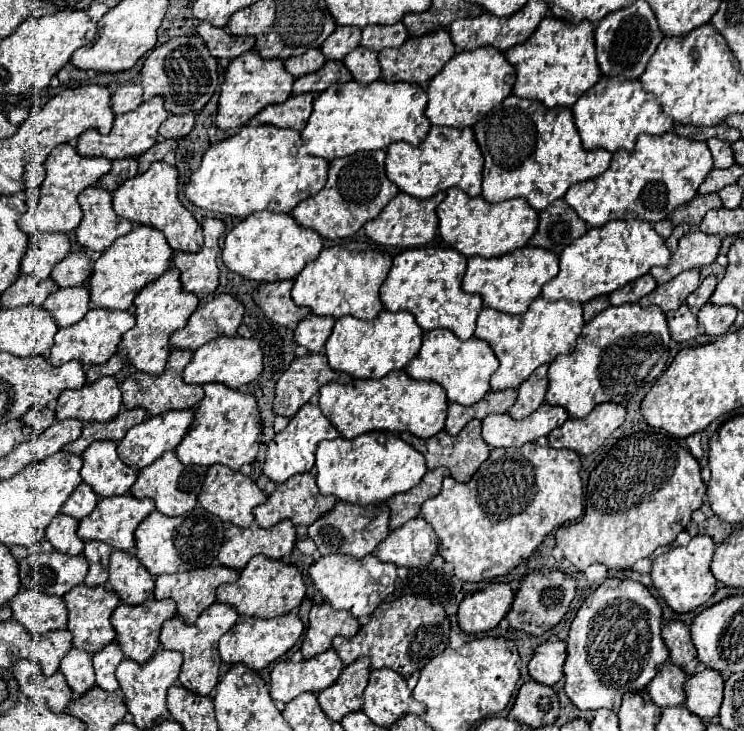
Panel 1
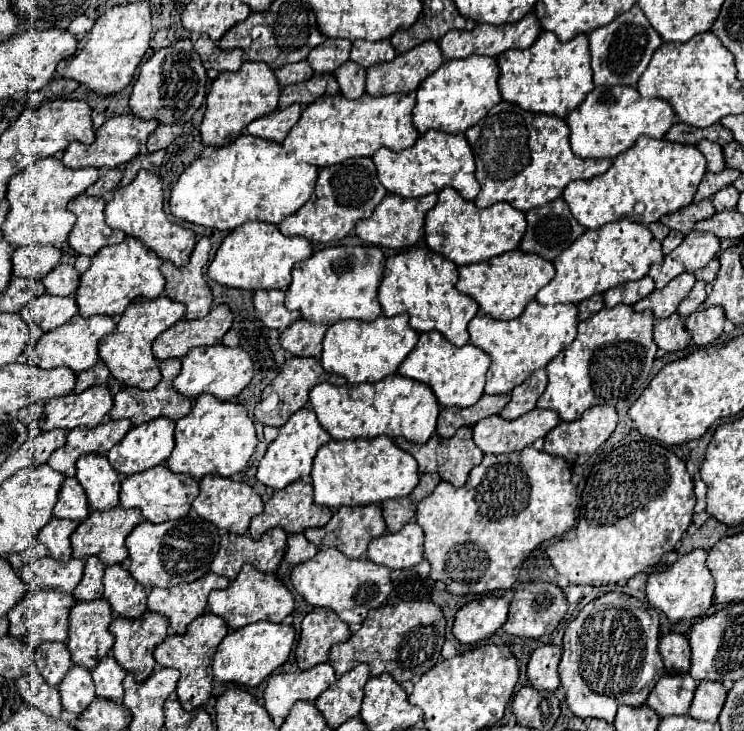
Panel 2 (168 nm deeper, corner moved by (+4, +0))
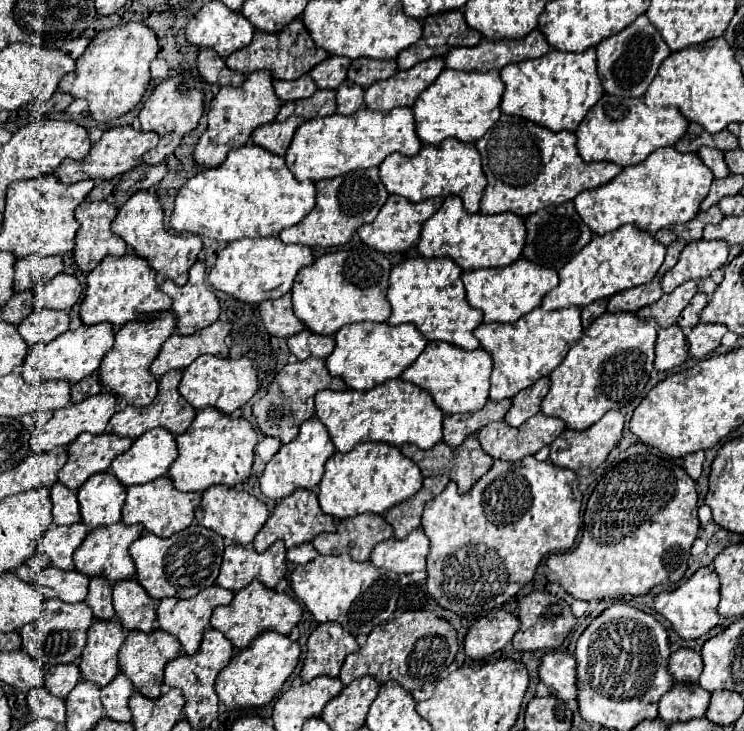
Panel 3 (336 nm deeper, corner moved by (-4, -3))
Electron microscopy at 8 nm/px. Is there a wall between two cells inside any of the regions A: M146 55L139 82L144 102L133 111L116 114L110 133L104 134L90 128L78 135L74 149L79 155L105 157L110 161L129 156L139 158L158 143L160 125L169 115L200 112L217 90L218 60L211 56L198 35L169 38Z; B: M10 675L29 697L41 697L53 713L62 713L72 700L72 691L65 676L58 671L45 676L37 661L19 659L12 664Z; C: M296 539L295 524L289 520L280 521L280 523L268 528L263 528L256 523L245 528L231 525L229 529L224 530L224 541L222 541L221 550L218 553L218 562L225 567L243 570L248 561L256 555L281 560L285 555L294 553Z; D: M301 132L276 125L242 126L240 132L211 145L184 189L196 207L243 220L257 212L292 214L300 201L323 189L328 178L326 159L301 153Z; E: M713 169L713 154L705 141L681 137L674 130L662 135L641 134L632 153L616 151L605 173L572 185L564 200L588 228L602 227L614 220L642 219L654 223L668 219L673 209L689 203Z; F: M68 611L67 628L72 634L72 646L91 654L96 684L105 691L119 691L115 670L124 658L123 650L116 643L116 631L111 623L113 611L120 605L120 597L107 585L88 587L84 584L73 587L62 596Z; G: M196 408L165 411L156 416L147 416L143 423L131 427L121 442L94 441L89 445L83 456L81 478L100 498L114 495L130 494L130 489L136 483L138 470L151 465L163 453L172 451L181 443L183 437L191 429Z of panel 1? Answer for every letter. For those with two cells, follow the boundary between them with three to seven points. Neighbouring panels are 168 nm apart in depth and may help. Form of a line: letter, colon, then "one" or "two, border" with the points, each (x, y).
A: two, border (144, 100), (159, 95), (164, 101), (164, 106), (172, 113)
B: one
C: one
D: one
E: one
F: two, border (115, 641), (112, 640), (105, 644), (91, 655)
G: two, border (118, 442), (116, 447), (118, 456), (126, 464), (137, 470)

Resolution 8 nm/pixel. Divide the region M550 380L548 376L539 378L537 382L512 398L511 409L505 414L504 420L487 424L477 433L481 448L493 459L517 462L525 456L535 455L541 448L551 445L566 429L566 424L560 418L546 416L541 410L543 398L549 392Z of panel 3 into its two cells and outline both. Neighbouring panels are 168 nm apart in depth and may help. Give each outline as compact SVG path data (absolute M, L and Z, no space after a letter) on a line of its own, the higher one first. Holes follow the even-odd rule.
M548 376L539 378L537 382L512 398L511 409L505 414L504 422L509 426L519 427L528 418L532 418L541 410L543 398L549 392L550 380Z
M538 412L532 418L528 418L519 427L509 426L504 420L487 424L477 433L481 448L493 459L501 459L509 462L517 462L525 456L535 455L541 448L551 445L566 429L566 424L560 418L546 416L543 412Z

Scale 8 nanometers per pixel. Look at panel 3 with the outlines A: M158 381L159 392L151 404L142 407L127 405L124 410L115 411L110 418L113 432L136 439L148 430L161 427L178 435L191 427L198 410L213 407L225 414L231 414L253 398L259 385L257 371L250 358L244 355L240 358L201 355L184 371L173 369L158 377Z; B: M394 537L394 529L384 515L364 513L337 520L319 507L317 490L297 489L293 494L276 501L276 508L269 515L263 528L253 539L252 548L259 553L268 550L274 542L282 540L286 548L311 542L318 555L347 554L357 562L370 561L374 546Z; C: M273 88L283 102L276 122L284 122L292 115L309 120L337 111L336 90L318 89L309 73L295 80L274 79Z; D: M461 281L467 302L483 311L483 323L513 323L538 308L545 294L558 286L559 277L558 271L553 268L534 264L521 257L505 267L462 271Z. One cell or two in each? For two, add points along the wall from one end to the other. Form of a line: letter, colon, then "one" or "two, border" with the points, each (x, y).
A: two, border (183, 371), (177, 389), (179, 394), (197, 410)
B: two, border (337, 520), (334, 530), (319, 533), (310, 541)
C: two, border (317, 88), (307, 97), (283, 102)
D: one

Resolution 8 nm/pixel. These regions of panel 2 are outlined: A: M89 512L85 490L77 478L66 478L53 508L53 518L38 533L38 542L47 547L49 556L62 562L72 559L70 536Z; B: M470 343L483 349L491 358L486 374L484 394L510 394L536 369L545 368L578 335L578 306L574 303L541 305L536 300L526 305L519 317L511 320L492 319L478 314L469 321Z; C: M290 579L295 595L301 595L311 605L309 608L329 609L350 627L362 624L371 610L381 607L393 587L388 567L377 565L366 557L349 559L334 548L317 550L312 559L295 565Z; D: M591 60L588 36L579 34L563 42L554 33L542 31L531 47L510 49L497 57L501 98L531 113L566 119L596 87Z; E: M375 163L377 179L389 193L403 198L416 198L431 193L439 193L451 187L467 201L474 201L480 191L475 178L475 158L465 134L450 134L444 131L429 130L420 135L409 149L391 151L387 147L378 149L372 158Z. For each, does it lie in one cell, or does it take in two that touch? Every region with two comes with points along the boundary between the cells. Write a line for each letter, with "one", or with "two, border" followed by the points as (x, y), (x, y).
A: two, border (53, 517), (71, 518), (79, 522)
B: one
C: one
D: one
E: one

